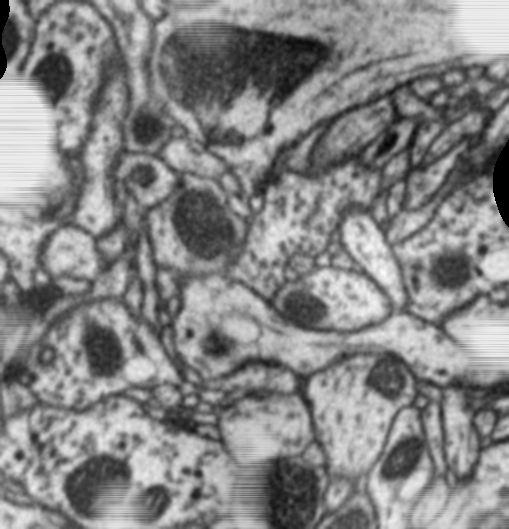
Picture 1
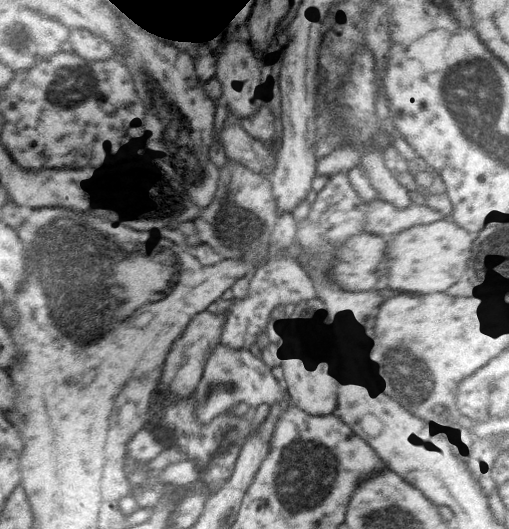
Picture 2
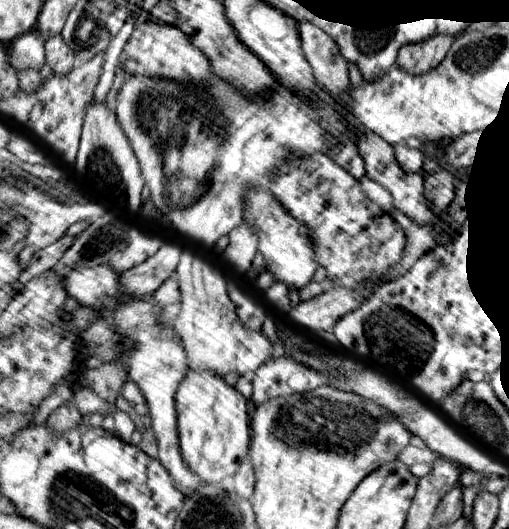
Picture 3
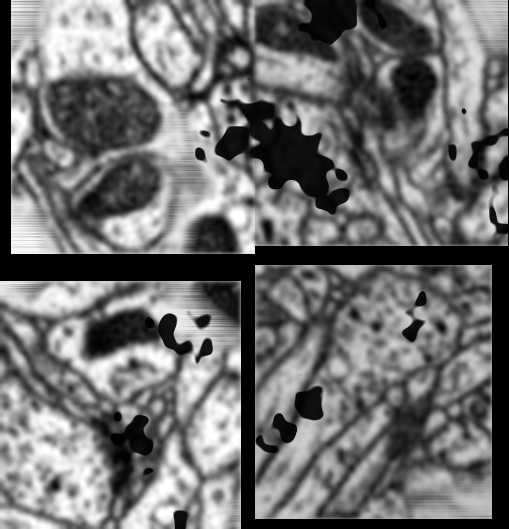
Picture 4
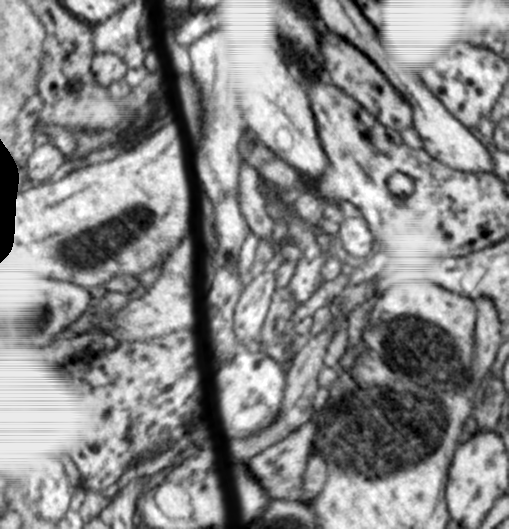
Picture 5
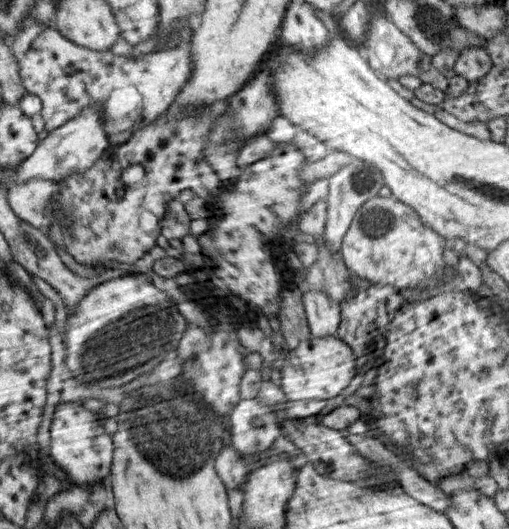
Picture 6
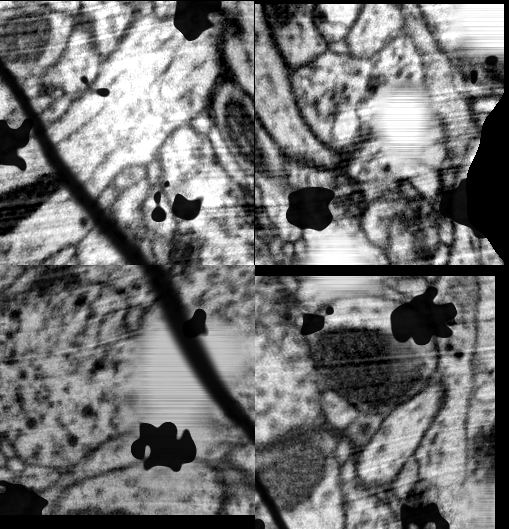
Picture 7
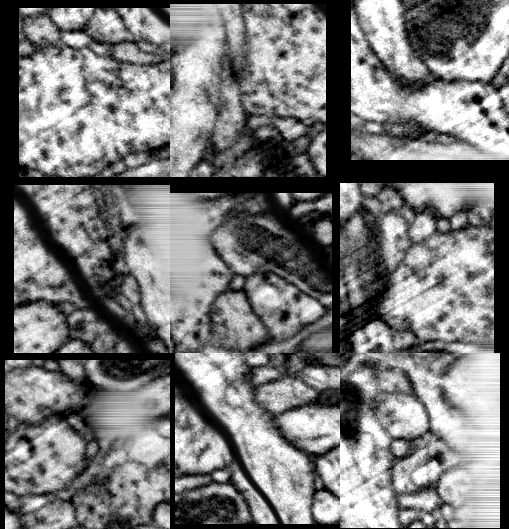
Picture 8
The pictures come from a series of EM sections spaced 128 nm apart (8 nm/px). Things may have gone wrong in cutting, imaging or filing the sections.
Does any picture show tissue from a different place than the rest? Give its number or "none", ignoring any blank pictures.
none

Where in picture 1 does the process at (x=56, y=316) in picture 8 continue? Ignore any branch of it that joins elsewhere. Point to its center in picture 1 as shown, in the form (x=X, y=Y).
(x=257, y=428)

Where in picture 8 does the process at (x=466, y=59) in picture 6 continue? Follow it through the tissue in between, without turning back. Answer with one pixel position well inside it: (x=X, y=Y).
(x=453, y=488)

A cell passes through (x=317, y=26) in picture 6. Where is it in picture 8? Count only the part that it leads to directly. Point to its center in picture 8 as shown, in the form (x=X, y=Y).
(x=327, y=509)

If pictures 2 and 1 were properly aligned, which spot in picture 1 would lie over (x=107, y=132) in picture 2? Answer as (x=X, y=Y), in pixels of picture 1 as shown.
(x=90, y=108)

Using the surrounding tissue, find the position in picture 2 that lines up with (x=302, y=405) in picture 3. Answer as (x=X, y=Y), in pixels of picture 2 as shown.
(x=385, y=340)

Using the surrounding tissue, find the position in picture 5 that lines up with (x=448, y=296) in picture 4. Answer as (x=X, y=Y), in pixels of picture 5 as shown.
(x=503, y=228)

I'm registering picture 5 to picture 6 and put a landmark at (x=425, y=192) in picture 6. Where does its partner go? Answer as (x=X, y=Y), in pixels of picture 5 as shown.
(x=159, y=230)

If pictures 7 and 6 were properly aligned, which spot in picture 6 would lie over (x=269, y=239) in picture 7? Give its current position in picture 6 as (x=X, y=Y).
(x=190, y=229)

